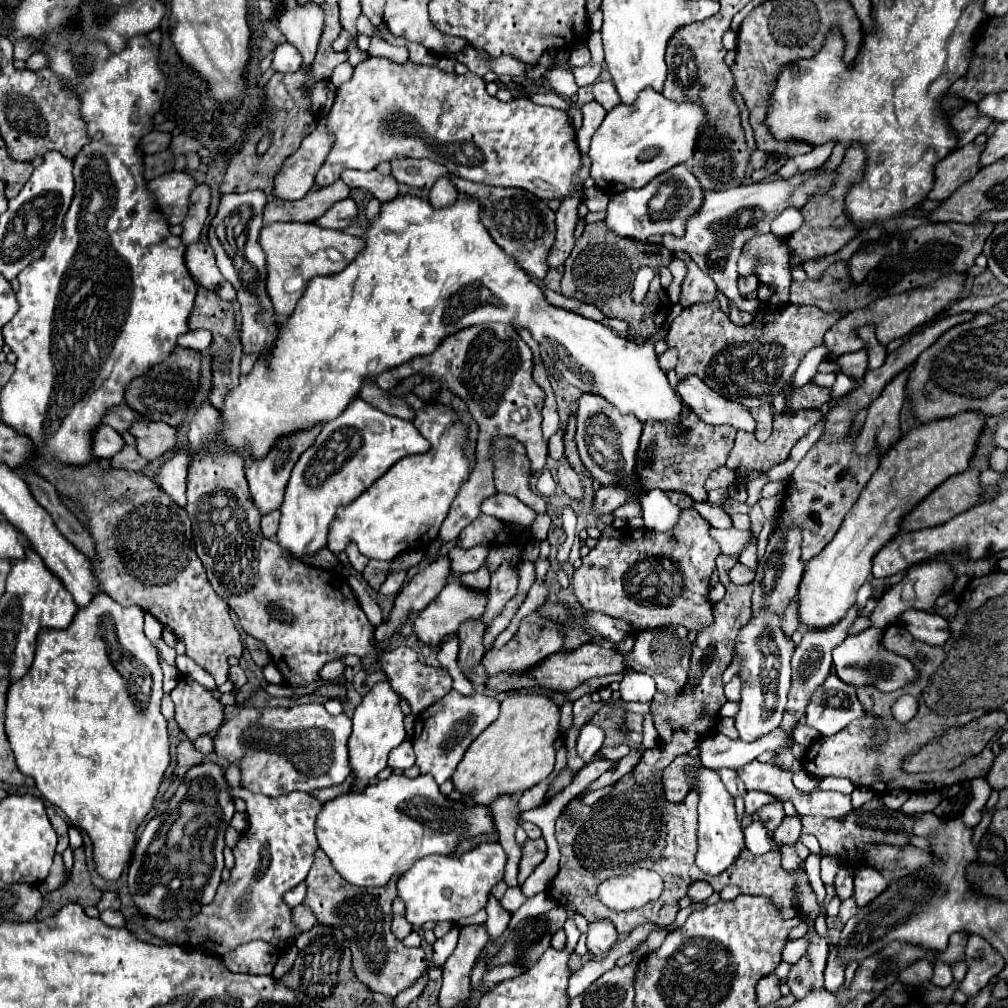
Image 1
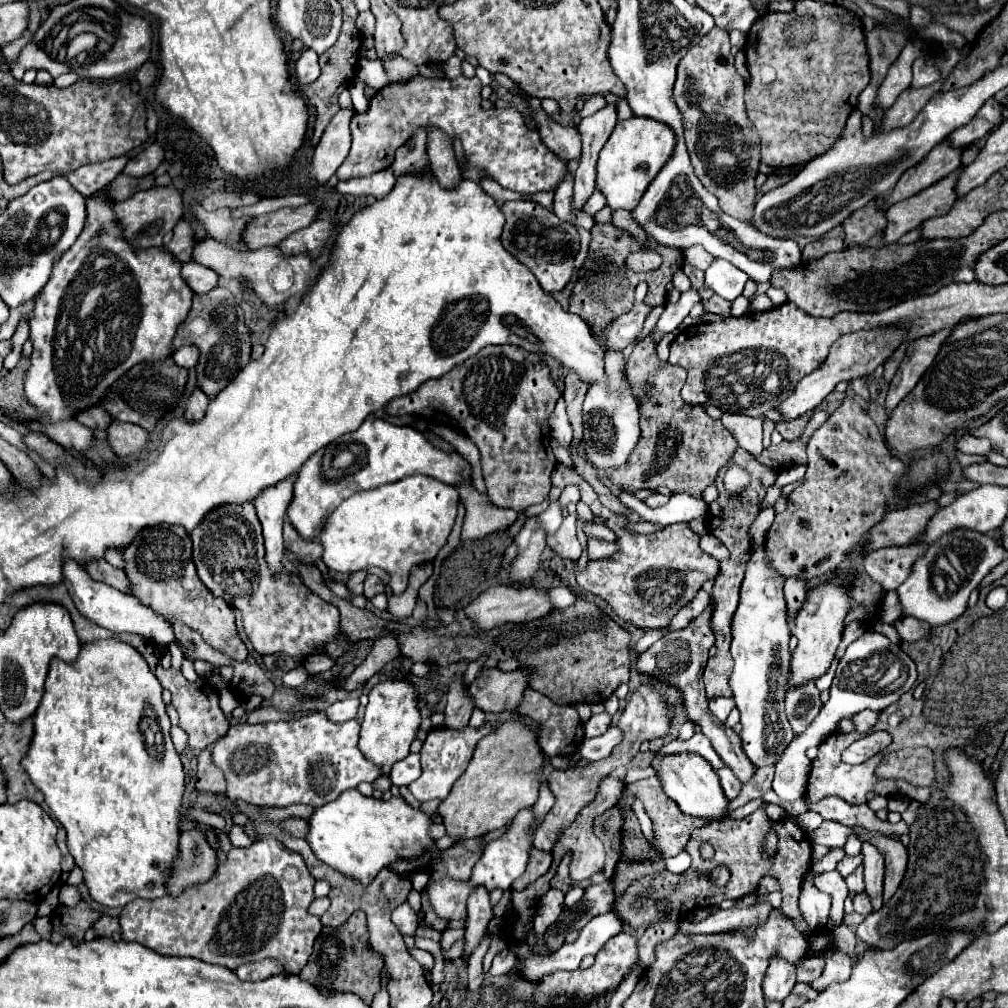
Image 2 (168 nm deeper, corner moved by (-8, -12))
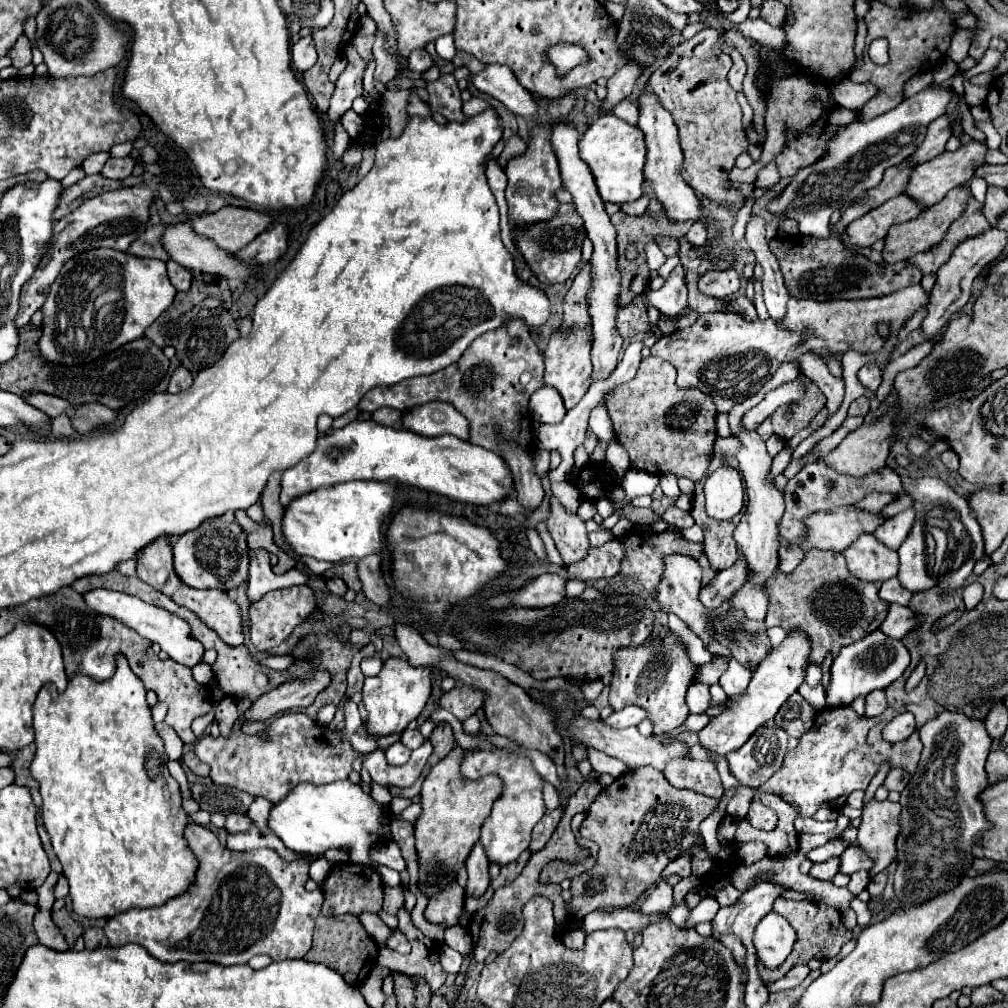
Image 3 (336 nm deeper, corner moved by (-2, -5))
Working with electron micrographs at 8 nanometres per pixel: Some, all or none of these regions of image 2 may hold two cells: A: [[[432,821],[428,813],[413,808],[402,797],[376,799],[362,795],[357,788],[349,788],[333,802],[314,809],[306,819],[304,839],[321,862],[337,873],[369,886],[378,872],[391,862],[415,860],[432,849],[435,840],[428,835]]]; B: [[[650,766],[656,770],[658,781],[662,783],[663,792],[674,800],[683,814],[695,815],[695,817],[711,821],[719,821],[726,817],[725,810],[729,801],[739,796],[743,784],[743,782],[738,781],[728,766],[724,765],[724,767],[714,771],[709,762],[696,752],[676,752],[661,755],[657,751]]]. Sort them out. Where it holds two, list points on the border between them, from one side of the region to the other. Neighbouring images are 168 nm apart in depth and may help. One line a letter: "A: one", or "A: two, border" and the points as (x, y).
A: one
B: two, border (717, 771), (719, 785), (728, 801)

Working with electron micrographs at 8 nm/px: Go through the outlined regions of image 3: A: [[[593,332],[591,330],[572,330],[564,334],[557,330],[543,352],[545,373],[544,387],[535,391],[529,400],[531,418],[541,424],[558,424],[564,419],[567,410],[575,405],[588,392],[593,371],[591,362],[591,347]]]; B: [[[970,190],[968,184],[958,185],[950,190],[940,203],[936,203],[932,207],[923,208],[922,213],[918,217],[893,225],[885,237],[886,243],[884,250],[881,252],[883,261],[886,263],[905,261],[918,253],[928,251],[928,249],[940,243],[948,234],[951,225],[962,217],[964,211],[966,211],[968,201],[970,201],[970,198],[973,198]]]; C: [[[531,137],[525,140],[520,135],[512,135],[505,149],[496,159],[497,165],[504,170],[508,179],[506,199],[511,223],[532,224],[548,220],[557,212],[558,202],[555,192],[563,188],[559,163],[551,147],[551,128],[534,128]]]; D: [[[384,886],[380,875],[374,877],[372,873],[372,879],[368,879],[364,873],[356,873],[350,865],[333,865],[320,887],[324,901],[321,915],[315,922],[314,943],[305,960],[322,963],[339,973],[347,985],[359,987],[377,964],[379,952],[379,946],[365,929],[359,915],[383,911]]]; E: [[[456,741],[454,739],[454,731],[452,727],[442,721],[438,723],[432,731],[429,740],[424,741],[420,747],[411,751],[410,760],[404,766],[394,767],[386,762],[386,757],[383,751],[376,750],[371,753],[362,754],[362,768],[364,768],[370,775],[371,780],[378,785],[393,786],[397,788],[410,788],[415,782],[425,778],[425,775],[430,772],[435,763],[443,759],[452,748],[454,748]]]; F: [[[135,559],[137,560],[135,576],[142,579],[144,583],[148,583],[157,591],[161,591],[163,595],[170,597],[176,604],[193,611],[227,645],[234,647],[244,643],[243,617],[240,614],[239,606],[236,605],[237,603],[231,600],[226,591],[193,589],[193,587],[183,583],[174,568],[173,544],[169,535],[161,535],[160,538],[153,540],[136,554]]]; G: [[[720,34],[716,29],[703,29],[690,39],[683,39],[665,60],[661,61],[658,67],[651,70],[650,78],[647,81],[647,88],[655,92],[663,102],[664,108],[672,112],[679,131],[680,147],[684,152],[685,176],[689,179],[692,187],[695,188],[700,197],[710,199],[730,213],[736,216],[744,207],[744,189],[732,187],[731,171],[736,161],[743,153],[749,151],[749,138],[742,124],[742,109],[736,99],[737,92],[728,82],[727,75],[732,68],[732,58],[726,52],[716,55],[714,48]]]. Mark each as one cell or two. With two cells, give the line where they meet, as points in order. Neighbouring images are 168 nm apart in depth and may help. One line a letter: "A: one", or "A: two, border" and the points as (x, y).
A: two, border (545, 384), (550, 386), (560, 397), (562, 404), (567, 409)
B: one
C: two, border (527, 140), (526, 150), (522, 154), (515, 156), (506, 165), (505, 170)
D: two, border (321, 915), (336, 916), (351, 912), (358, 916)
E: two, border (429, 739), (433, 750), (420, 775), (421, 778)
F: one
G: one

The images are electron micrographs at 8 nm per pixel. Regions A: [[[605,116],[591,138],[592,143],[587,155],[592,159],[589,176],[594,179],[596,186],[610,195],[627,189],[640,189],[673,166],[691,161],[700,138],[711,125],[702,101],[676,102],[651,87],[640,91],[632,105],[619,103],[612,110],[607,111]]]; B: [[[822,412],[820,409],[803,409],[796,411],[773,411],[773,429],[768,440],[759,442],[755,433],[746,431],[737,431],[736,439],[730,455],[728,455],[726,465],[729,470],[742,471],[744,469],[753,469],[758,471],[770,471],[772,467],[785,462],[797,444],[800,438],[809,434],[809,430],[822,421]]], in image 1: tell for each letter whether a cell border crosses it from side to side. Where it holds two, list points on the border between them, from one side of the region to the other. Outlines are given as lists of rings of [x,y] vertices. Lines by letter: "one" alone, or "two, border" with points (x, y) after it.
A: one
B: one

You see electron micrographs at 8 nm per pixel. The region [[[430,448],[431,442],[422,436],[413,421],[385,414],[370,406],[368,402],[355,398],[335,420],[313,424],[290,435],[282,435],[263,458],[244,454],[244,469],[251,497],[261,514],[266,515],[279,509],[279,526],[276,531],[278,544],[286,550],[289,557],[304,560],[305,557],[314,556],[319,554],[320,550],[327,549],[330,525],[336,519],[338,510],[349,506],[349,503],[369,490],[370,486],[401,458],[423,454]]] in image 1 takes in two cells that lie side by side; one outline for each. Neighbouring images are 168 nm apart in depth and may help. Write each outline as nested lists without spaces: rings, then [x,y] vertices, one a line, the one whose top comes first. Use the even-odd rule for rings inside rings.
[[[353,399],[335,420],[324,423],[314,444],[292,469],[279,509],[278,544],[295,560],[304,560],[327,549],[330,525],[338,510],[369,490],[401,458],[423,454],[430,448],[431,442],[422,436],[413,421],[385,414],[362,399]]]
[[[324,423],[313,424],[313,426],[309,426],[306,429],[294,431],[293,434],[282,435],[275,442],[275,446],[272,446],[263,458],[254,458],[253,455],[244,454],[246,481],[249,484],[251,497],[254,500],[255,506],[258,506],[261,514],[266,515],[270,511],[280,509],[292,469],[298,463],[300,456],[308,450],[310,445],[314,444],[314,439],[318,437],[323,426]]]

